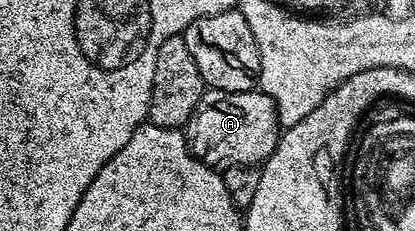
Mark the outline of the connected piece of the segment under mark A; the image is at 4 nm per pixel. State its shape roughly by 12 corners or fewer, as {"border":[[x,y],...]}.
{"border":[[204,91],[185,125],[204,164],[262,165],[279,145],[275,100]]}

